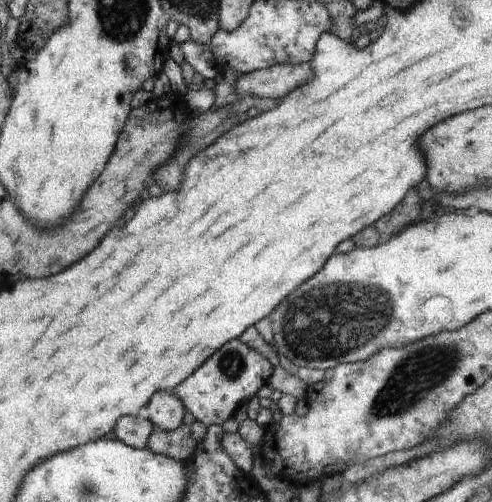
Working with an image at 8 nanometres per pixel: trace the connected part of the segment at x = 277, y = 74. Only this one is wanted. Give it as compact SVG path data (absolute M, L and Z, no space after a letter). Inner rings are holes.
M310 61L298 65L278 64L266 69L242 74L234 85L239 99L242 97L282 97L298 85L306 83L312 75Z

